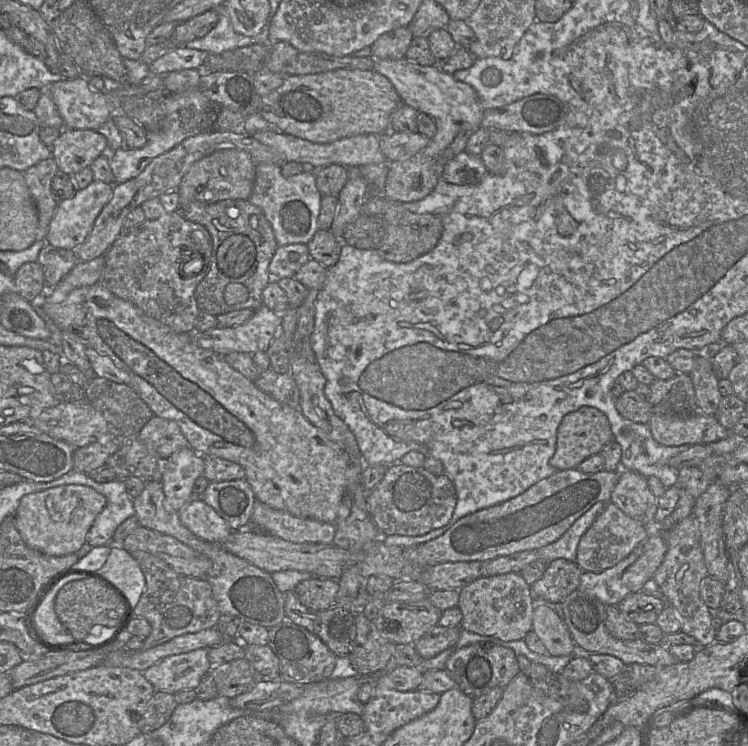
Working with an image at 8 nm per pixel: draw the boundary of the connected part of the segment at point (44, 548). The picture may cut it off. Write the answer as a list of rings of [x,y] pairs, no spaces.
[[[61,485],[23,496],[14,513],[16,528],[31,548],[49,556],[76,553],[98,514],[106,506],[106,497],[90,486]]]

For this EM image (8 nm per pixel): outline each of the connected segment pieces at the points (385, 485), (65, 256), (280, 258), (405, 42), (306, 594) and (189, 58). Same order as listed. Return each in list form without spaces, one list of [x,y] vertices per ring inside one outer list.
[[[401,462],[387,467],[383,479],[367,494],[369,514],[381,536],[420,536],[445,526],[451,519],[457,503],[457,492],[446,474],[434,475],[424,467],[412,467]]]
[[[46,244],[37,260],[43,268],[46,290],[57,285],[62,278],[77,264],[74,250],[57,248]]]
[[[307,244],[278,246],[269,264],[272,279],[291,278],[310,259]]]
[[[399,27],[381,35],[370,47],[371,55],[375,60],[397,60],[405,57],[405,53],[413,39],[408,27]]]
[[[311,578],[301,581],[294,592],[299,601],[311,610],[326,610],[337,603],[338,581],[329,578]]]
[[[179,45],[149,65],[151,74],[163,75],[186,69],[202,69],[208,52]]]

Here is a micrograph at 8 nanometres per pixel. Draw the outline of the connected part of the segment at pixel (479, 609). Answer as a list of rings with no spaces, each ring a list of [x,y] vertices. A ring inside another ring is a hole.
[[[520,573],[480,577],[459,590],[458,607],[463,614],[460,627],[502,641],[523,640],[532,630],[536,599]]]

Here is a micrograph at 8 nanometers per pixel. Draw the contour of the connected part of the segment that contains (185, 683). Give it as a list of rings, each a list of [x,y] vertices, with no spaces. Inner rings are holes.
[[[201,648],[165,657],[142,673],[156,691],[176,694],[182,690],[195,690],[212,667],[208,650]]]

